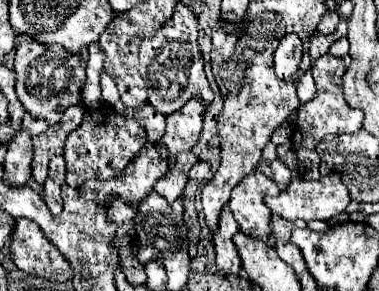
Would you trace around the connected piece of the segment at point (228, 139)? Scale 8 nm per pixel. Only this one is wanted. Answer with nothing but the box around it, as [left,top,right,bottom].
[201,41,299,231]

